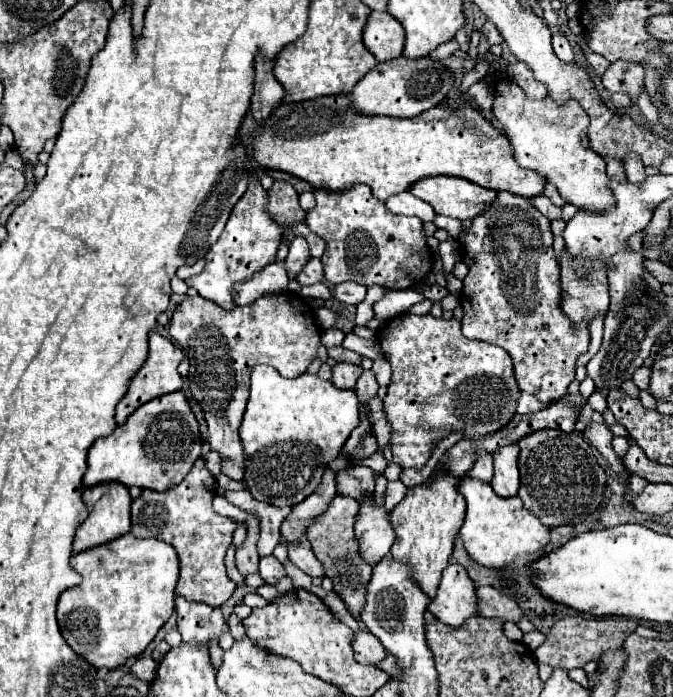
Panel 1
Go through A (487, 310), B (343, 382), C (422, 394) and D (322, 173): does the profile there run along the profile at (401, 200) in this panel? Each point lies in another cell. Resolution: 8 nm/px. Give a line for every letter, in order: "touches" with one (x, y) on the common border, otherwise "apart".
A: apart
B: apart
C: apart
D: touches (397, 193)

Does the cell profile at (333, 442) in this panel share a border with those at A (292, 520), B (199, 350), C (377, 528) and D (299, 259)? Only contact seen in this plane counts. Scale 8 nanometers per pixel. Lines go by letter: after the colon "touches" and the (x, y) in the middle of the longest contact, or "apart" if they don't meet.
A: touches (313, 491)
B: touches (247, 401)
C: apart
D: apart

